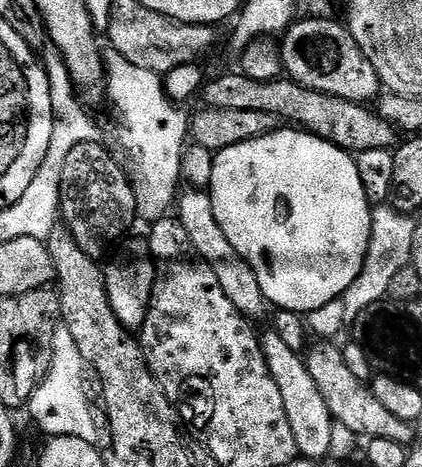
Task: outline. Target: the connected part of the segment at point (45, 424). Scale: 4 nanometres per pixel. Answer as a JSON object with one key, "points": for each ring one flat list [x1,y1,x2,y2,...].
{"points":[[64,324,58,325,53,339,53,359,49,365,49,370,45,374,45,379,39,384,39,388,31,397,29,397,29,405,27,413,37,421,39,429,45,433,45,436,56,436,66,434,72,438,78,438,84,442,96,443,97,426,99,430,99,422,93,419,93,410,89,407,89,398,85,395,85,374,87,378,87,367,85,362,79,356,79,347,75,344,75,339,71,337,71,332,67,332]]}

